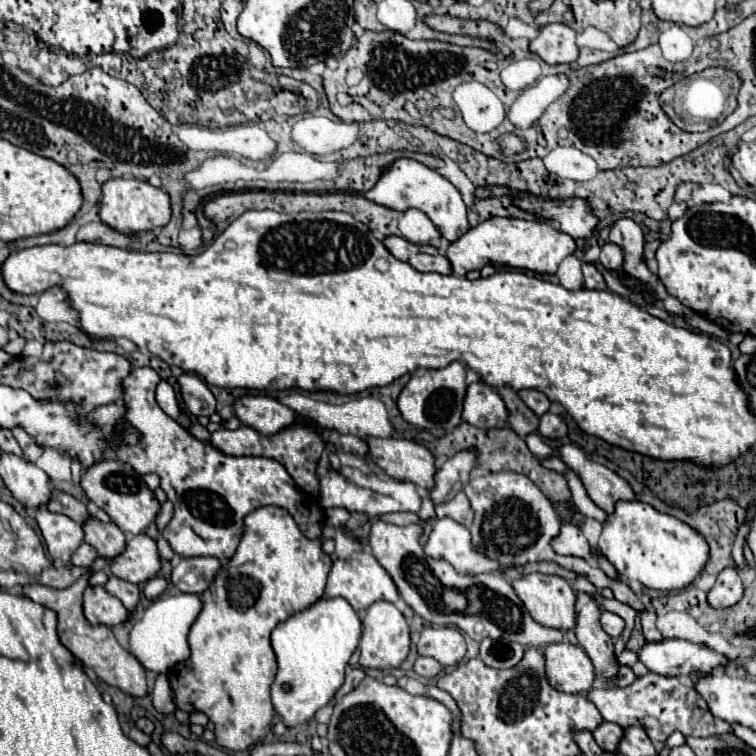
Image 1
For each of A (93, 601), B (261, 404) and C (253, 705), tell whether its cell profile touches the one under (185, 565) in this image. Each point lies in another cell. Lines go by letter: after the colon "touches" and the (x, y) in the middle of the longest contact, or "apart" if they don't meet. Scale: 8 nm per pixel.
A: apart
B: apart
C: touches (212, 580)

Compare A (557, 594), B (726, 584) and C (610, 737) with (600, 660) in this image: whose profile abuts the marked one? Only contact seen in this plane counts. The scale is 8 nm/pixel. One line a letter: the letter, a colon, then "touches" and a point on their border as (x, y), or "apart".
A: touches (575, 611)
B: apart
C: apart

